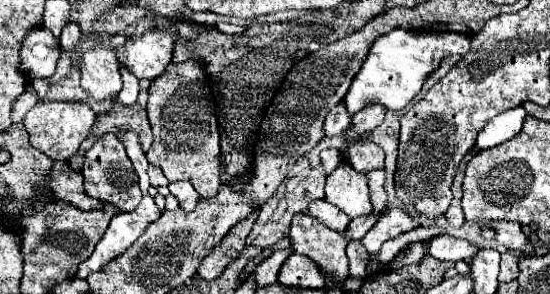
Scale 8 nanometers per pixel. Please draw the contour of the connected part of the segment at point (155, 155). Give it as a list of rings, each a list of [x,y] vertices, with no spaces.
[[[186,60],[184,64],[168,64],[166,74],[152,80],[150,84],[150,98],[148,98],[148,118],[154,132],[152,148],[148,150],[148,162],[162,168],[170,182],[176,180],[190,180],[196,192],[202,198],[212,198],[220,186],[220,132],[218,132],[218,118],[214,98],[210,96],[210,80],[202,62]]]

